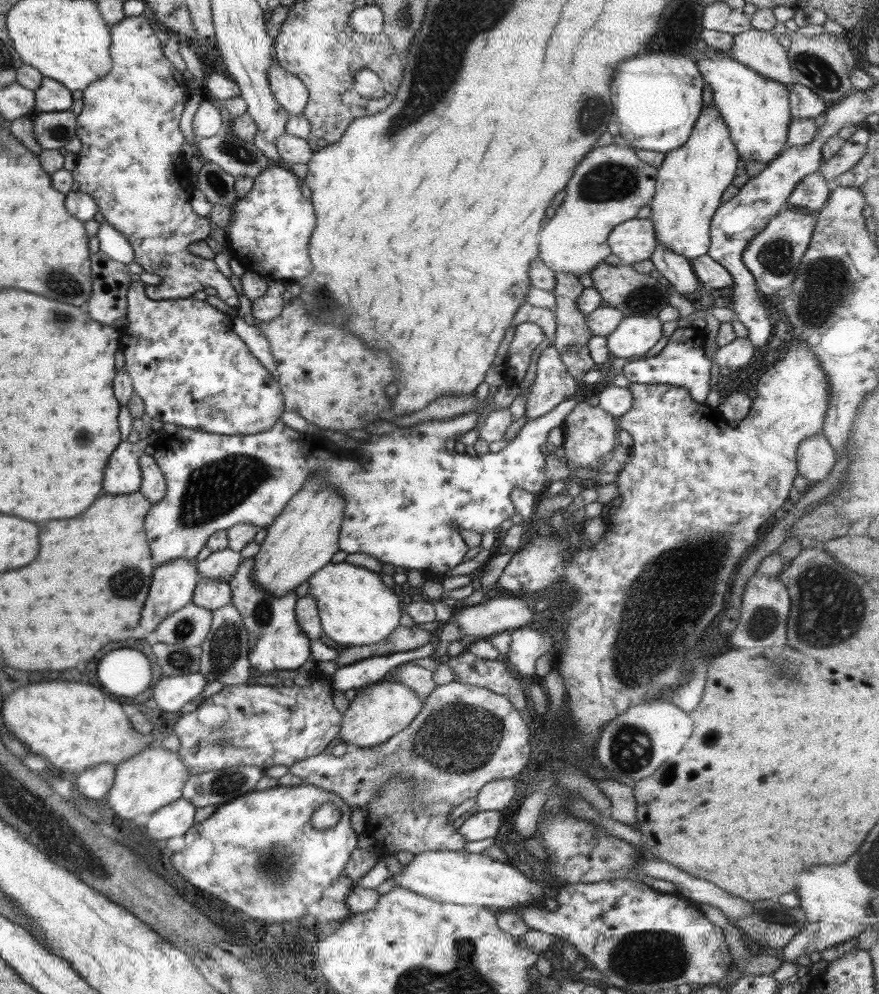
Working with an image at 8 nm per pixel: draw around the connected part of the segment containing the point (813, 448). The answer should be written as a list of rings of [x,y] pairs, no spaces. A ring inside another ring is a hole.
[[[823,432],[804,439],[797,446],[796,456],[798,473],[815,483],[825,480],[838,460]]]

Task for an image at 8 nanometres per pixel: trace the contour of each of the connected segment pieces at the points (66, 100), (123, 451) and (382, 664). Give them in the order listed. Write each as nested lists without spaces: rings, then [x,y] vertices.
[[[43,77],[41,85],[35,90],[35,106],[38,110],[42,110],[42,113],[58,113],[71,110],[72,100],[72,91],[52,78]]]
[[[152,432],[149,437],[143,440],[138,440],[136,443],[130,441],[120,442],[120,446],[114,450],[106,474],[104,474],[104,488],[103,493],[112,494],[112,496],[122,494],[132,494],[138,492],[141,486],[142,473],[139,466],[140,455],[145,452],[146,447],[152,442],[157,442],[163,435],[162,432]]]
[[[432,634],[430,642],[416,650],[396,652],[386,656],[366,658],[348,666],[341,666],[332,675],[334,690],[361,690],[368,685],[380,682],[387,678],[392,669],[404,662],[416,658],[434,657],[439,646],[439,634]]]

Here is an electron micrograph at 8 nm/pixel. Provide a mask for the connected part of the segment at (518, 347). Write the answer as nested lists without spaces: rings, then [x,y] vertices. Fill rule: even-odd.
[[[523,322],[516,327],[514,340],[508,348],[505,368],[516,371],[516,382],[524,381],[528,368],[532,364],[532,353],[547,339],[542,328],[533,322]]]

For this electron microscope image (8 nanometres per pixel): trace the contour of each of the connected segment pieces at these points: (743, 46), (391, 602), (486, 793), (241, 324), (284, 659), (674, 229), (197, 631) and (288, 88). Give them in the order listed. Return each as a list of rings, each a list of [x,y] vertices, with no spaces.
[[[750,28],[747,31],[735,34],[734,45],[732,45],[732,48],[730,48],[727,54],[730,58],[742,62],[748,68],[756,70],[758,74],[770,78],[770,80],[780,82],[780,84],[788,87],[793,83],[792,67],[789,63],[787,51],[780,45],[777,36],[770,30],[763,31],[762,29]]]
[[[342,561],[328,563],[309,580],[309,594],[318,604],[323,634],[338,644],[370,646],[386,640],[400,625],[402,606],[394,590],[365,567]]]
[[[502,779],[486,783],[478,793],[475,807],[479,812],[504,810],[516,792],[516,780]]]
[[[239,316],[232,317],[232,329],[239,338],[248,346],[250,353],[254,356],[276,380],[279,380],[279,373],[277,372],[276,360],[272,355],[270,344],[261,331],[248,324]]]
[[[254,557],[242,560],[236,574],[229,580],[232,589],[231,604],[239,611],[248,630],[248,654],[251,666],[258,672],[274,672],[274,670],[296,670],[310,658],[311,640],[298,626],[296,620],[297,596],[295,590],[290,590],[286,596],[272,596],[260,586],[256,586],[252,578]]]
[[[714,104],[702,109],[687,143],[665,153],[665,159],[658,168],[656,194],[650,204],[650,220],[654,223],[657,241],[688,260],[708,254],[710,222],[721,205],[724,190],[736,178],[738,160],[741,157],[720,111]]]
[[[190,602],[156,626],[152,640],[164,644],[200,646],[210,632],[213,612]]]
[[[274,62],[268,68],[268,81],[272,94],[289,115],[303,114],[309,92],[306,85],[295,74],[284,70]]]

